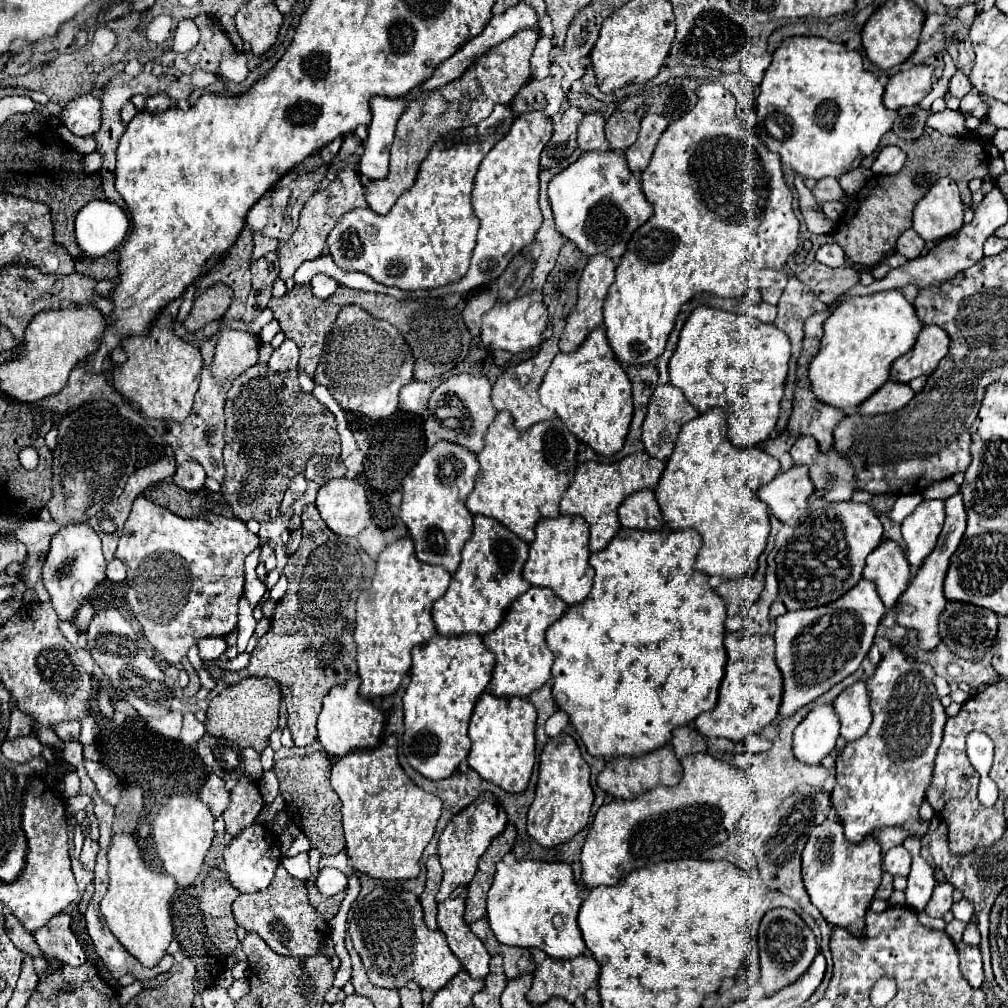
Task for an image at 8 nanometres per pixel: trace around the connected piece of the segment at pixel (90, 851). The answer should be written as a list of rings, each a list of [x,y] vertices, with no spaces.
[[[88,836],[84,838],[84,848],[82,848],[82,866],[86,868],[86,870],[94,870],[94,864],[96,864],[96,854],[98,854],[98,842],[94,842],[94,840],[90,840]]]

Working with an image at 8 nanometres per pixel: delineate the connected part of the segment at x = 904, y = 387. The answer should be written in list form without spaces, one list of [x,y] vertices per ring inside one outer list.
[[[886,382],[876,394],[872,394],[862,406],[860,412],[866,414],[882,414],[882,412],[892,412],[904,408],[912,400],[914,392],[908,384],[900,382]]]

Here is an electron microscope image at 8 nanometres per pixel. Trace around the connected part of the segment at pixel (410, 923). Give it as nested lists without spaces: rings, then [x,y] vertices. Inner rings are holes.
[[[374,888],[356,906],[348,932],[370,982],[378,988],[402,988],[408,980],[414,980],[420,988],[436,992],[462,970],[442,932],[426,928],[418,896],[404,890]]]

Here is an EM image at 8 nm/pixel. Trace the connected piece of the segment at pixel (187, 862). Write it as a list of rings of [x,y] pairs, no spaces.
[[[174,796],[174,798],[170,798],[170,802],[166,806],[162,806],[158,816],[154,818],[152,836],[154,836],[158,856],[162,858],[164,870],[176,878],[178,886],[186,888],[198,876],[202,862],[204,862],[204,856],[206,856],[210,842],[214,838],[212,824],[214,824],[212,812],[196,796]]]

